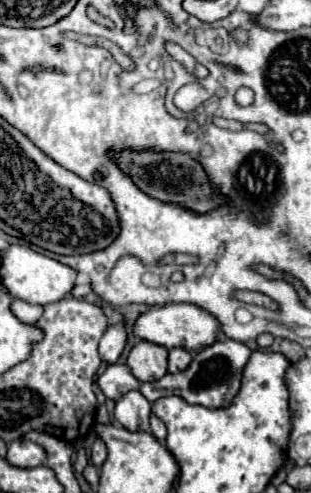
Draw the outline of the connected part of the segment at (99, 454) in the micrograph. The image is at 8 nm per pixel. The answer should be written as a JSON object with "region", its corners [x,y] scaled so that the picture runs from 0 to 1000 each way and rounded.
{"region":[[[305,890],[305,899],[299,899],[293,911],[299,911],[299,915],[293,915],[293,939],[299,939],[305,947],[325,947],[331,935],[338,935],[338,927],[344,927],[338,899],[331,899],[325,890]]]}

